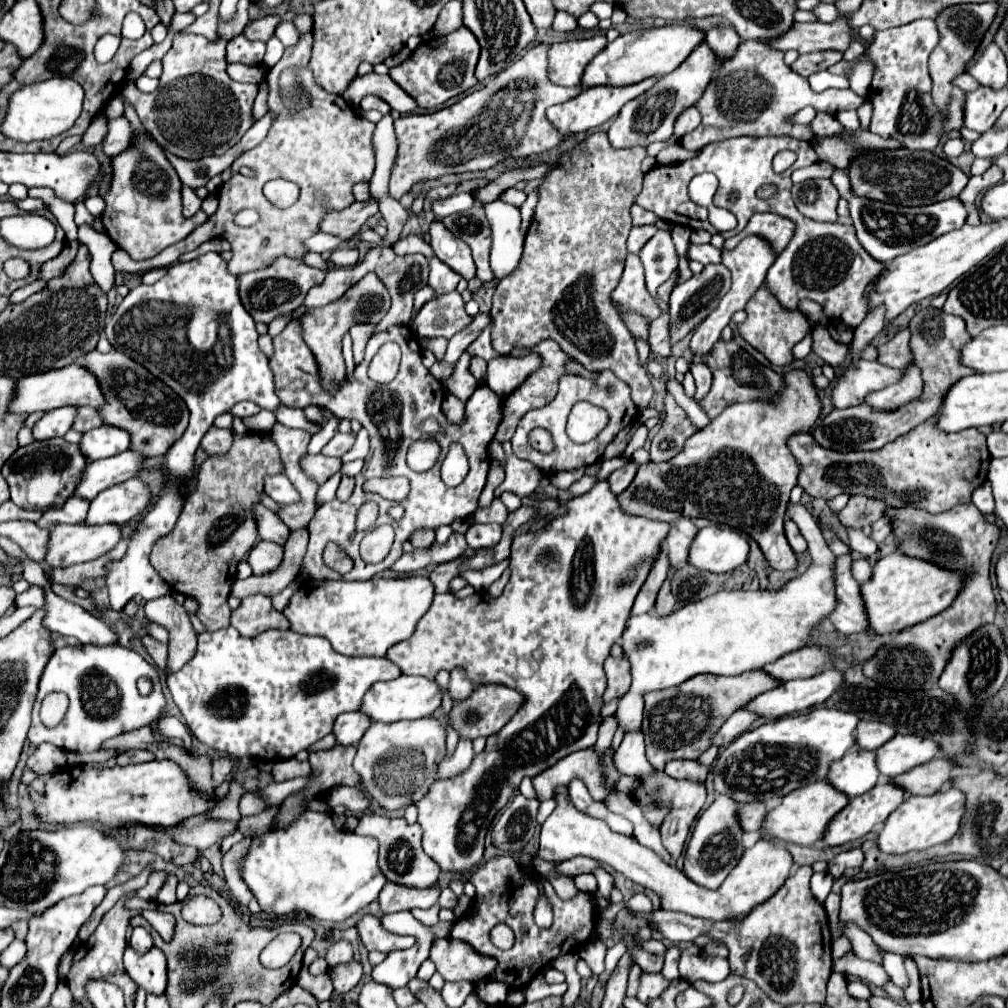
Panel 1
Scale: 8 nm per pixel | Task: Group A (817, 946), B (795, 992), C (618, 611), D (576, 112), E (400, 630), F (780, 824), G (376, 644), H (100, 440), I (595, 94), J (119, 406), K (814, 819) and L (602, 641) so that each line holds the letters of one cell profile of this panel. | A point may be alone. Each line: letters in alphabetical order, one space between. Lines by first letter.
A B
C L
D I
E G
F K
H
J

